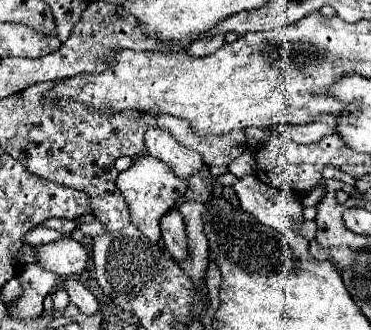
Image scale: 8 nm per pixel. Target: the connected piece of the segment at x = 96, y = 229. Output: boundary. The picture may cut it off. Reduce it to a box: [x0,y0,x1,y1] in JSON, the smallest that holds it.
[77,221,105,237]

